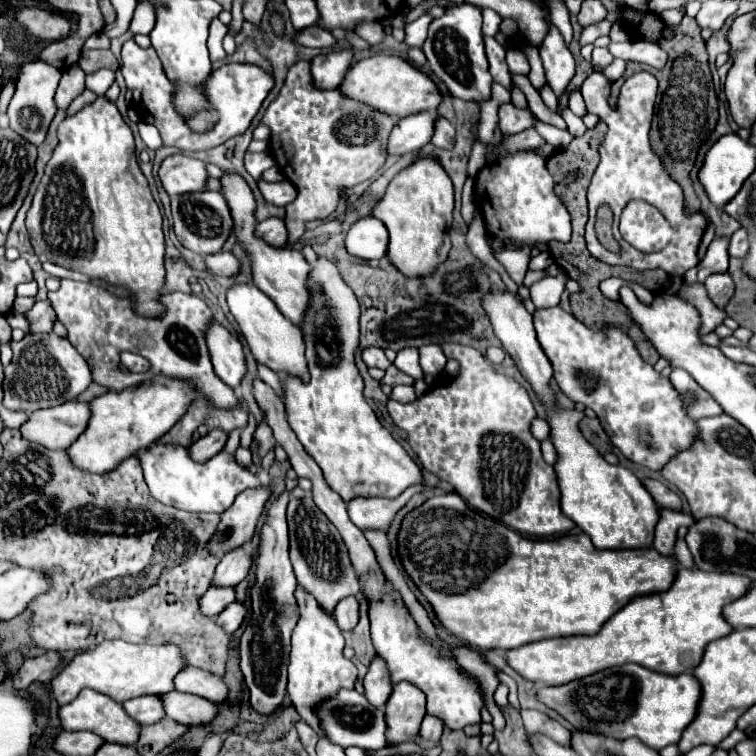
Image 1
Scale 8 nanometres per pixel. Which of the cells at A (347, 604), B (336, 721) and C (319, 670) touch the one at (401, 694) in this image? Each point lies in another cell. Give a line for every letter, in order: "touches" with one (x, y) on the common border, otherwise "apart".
A: apart
B: touches (386, 727)
C: apart

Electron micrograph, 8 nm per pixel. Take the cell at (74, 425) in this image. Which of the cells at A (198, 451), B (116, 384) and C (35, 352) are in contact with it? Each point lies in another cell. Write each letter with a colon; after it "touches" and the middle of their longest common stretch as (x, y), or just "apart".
A: apart
B: apart
C: touches (53, 405)

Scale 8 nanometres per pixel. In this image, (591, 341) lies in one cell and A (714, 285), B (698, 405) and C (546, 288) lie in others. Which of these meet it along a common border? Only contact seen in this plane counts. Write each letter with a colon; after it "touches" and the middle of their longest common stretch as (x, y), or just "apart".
A: apart
B: touches (682, 399)
C: touches (548, 307)

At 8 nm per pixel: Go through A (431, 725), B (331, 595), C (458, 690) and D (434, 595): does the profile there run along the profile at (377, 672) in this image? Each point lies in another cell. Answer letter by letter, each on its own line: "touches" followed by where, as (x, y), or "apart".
A: apart
B: apart
C: touches (387, 668)
D: apart

